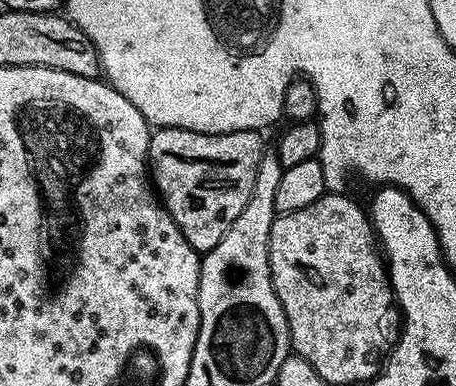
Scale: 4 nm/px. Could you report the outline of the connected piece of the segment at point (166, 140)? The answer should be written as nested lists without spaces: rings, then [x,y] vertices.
[[[157,128],[148,139],[148,164],[150,180],[163,206],[174,219],[182,235],[197,251],[213,249],[226,235],[230,223],[242,215],[250,191],[254,191],[254,179],[258,175],[258,163],[266,152],[266,145],[255,129],[230,131],[229,133],[199,133],[189,129]]]

